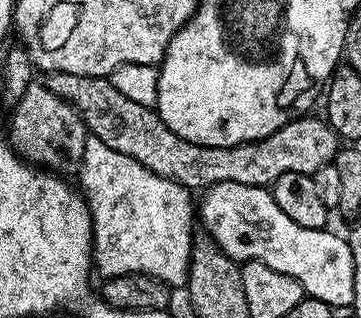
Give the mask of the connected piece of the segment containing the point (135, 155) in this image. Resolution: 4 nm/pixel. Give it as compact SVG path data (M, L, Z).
M54 72L48 74L43 83L50 92L62 96L62 100L76 107L89 135L102 140L106 148L114 148L114 152L122 152L122 156L138 160L138 164L150 168L150 172L166 180L174 180L193 192L203 192L223 182L268 188L283 174L311 176L318 172L318 168L333 165L337 152L342 149L342 139L336 135L334 128L323 117L313 116L301 116L287 122L278 128L278 132L260 142L237 146L199 146L172 131L153 107L134 104L134 100L122 96L122 92L118 92L107 77Z

